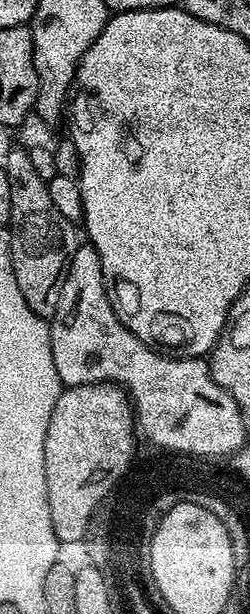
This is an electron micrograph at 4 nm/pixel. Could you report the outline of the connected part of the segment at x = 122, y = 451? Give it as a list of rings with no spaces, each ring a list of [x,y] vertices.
[[[89,383],[79,387],[66,387],[58,394],[52,417],[48,421],[48,433],[44,437],[44,477],[48,513],[52,517],[52,529],[59,544],[79,543],[90,508],[94,507],[107,486],[118,477],[119,471],[126,467],[131,448],[130,406],[132,404],[129,395],[117,383]]]

